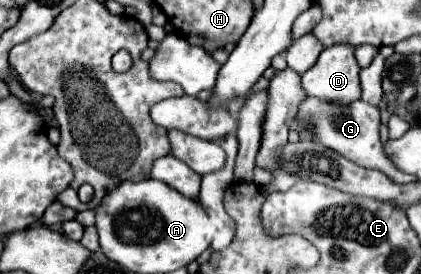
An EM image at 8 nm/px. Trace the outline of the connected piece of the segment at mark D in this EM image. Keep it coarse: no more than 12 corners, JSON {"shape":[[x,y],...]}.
{"shape":[[333,44],[303,74],[307,96],[359,100],[359,64],[351,44]]}

